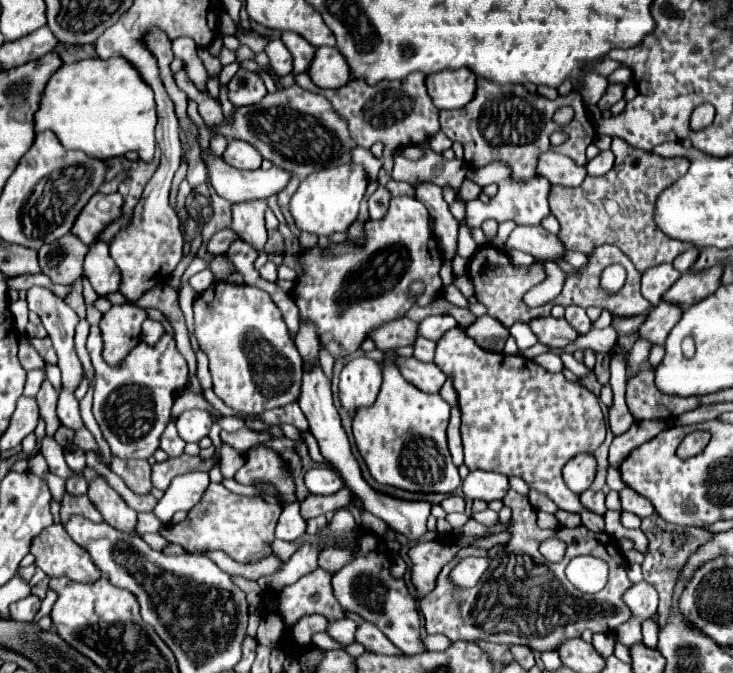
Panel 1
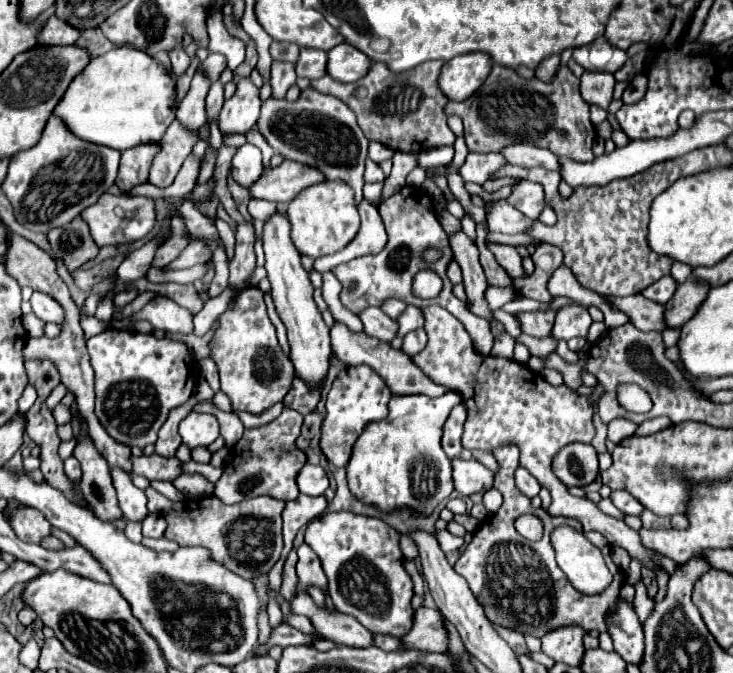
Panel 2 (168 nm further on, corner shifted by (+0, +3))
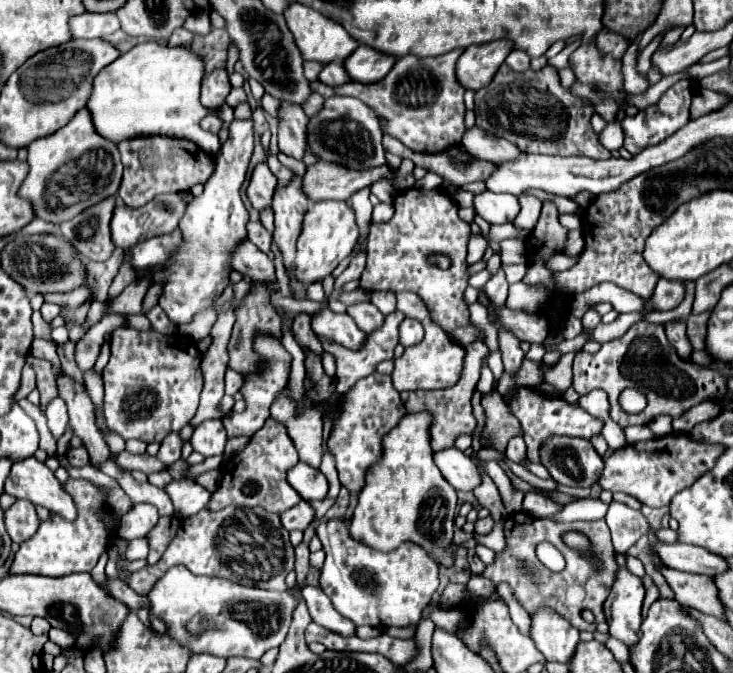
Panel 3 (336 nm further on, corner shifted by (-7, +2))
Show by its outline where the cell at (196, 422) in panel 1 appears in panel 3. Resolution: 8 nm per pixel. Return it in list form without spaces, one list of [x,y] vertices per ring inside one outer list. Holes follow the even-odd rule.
[[[204,421],[202,425],[198,425],[192,433],[190,439],[194,451],[198,451],[204,457],[214,457],[214,455],[222,455],[224,447],[226,447],[226,429],[222,425],[222,421]]]

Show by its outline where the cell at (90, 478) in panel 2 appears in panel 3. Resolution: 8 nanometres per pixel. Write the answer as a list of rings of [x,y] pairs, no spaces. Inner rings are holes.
[[[64,373],[56,375],[56,381],[58,381],[58,395],[68,405],[70,429],[84,441],[84,447],[88,449],[92,463],[106,461],[110,457],[110,449],[104,441],[102,431],[96,427],[94,405],[90,401],[84,383],[78,383]]]

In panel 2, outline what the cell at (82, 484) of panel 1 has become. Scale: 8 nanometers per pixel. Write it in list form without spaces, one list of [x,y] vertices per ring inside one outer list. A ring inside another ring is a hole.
[[[67,458],[65,460],[65,474],[73,480],[73,482],[79,482],[81,480],[81,464],[77,458]]]

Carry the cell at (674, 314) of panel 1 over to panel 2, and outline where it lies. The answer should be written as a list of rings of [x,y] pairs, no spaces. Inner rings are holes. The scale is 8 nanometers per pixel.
[[[687,280],[677,286],[673,298],[665,304],[665,320],[669,328],[681,328],[705,300],[709,286],[697,280]]]

